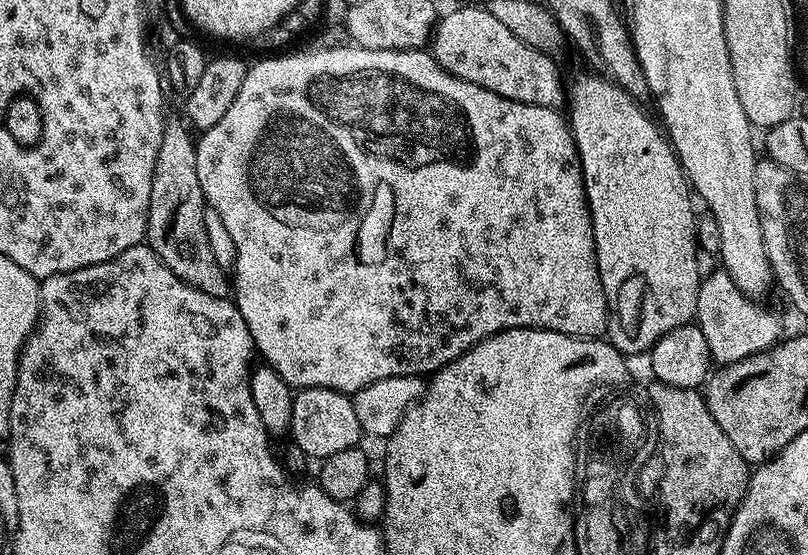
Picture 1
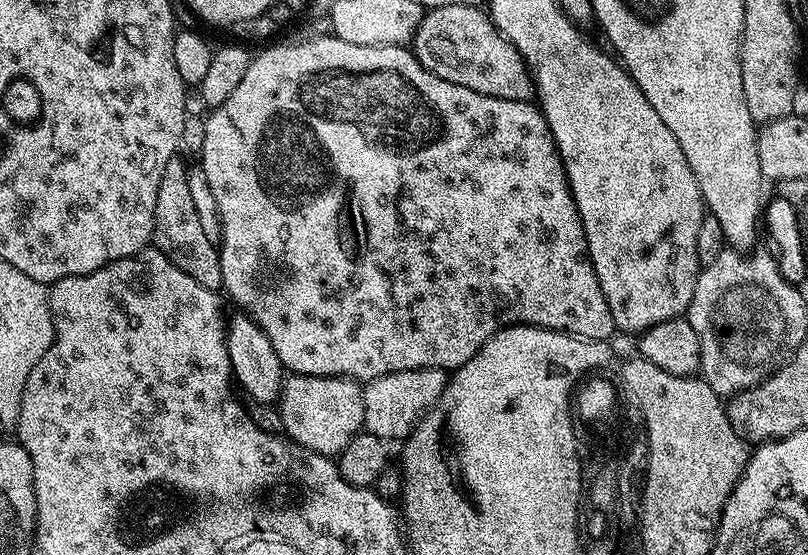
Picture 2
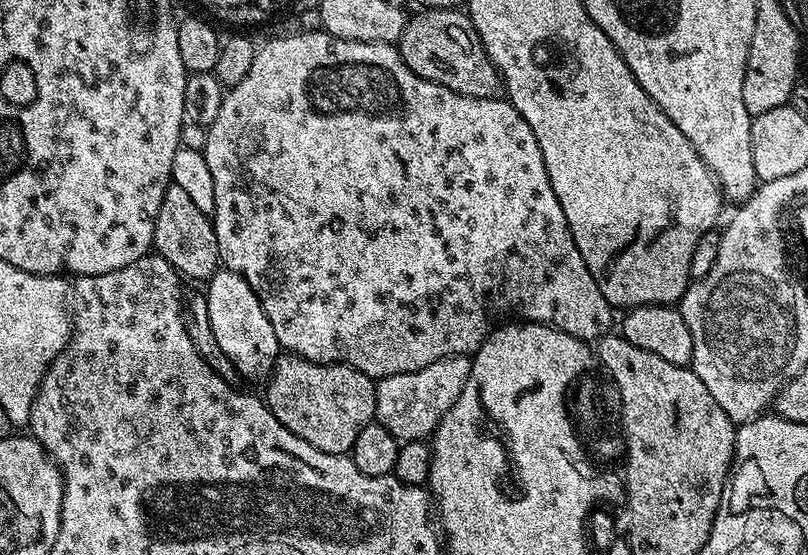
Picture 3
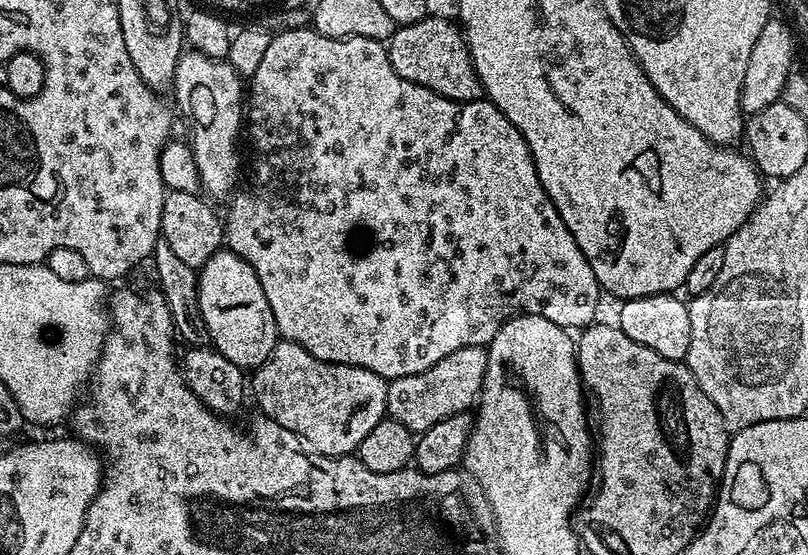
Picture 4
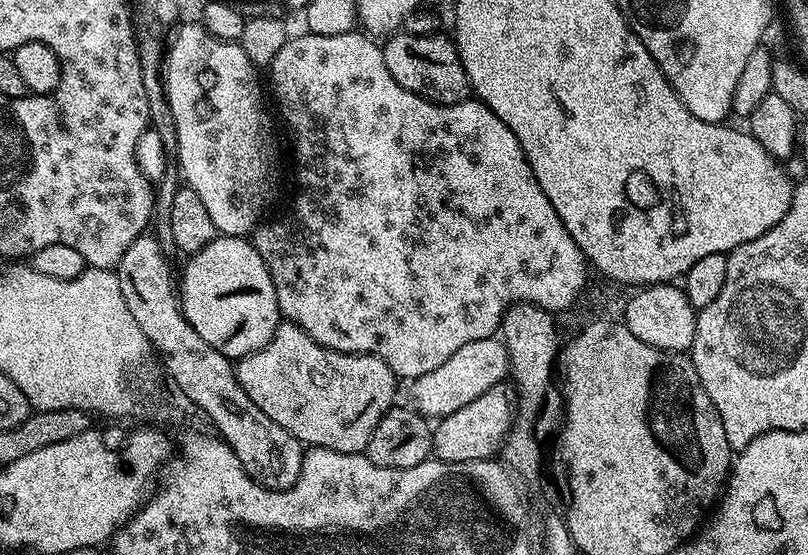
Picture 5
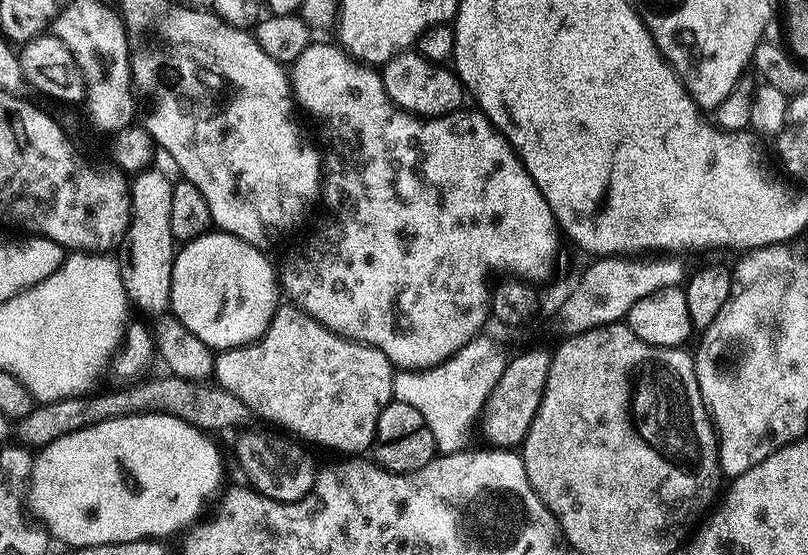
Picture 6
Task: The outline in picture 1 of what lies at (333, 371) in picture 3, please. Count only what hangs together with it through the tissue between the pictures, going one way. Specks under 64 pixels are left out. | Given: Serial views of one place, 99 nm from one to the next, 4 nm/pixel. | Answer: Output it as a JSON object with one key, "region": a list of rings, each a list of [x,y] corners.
{"region":[[[301,388],[292,397],[290,437],[308,456],[327,458],[338,450],[355,448],[361,443],[362,431],[351,395],[329,388]]]}

